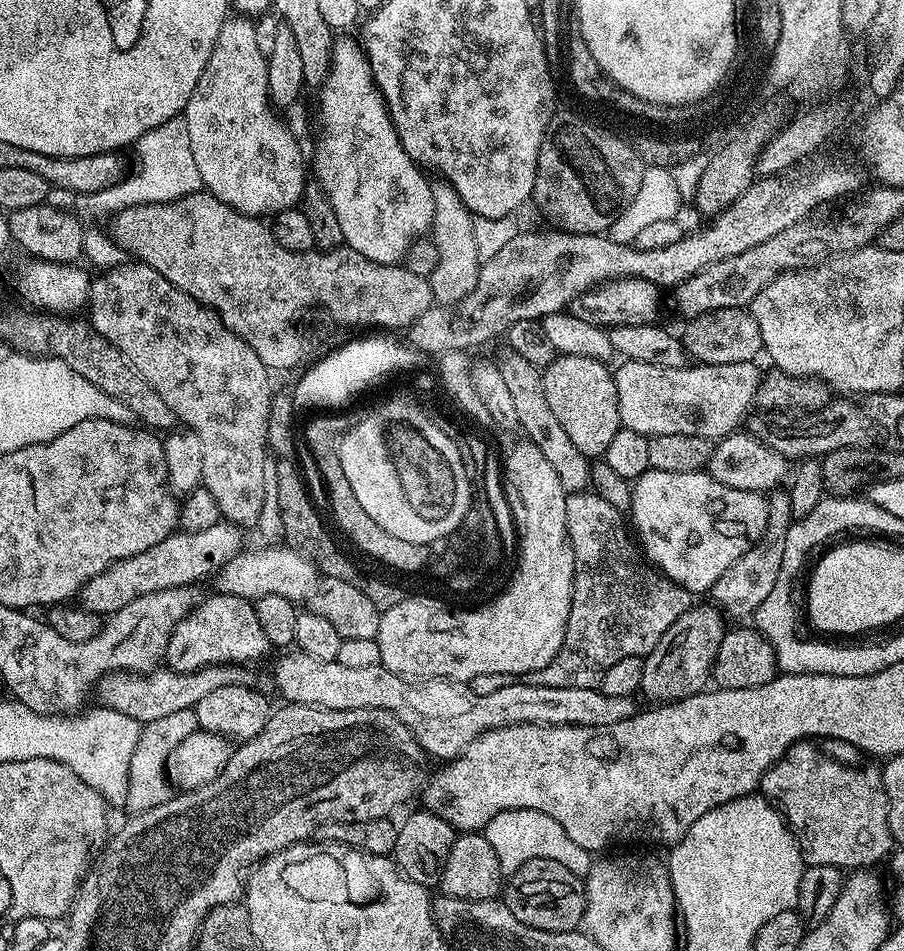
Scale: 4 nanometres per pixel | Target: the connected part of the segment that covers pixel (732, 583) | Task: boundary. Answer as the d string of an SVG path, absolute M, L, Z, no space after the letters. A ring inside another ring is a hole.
M773 491L767 497L767 501L768 529L764 531L764 539L755 548L751 548L749 552L744 554L742 558L738 558L738 562L734 562L734 566L730 566L730 570L726 570L726 574L722 574L722 578L718 578L718 582L714 582L712 587L711 603L725 617L755 617L758 606L762 606L762 602L766 602L770 590L774 590L774 586L778 582L778 574L782 570L784 536L788 533L788 527L791 526L794 517L787 491Z

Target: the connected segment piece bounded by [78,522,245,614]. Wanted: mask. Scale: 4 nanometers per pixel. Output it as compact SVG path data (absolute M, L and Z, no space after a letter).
M221 522L210 526L207 530L197 532L173 531L172 535L158 542L158 546L150 546L150 550L142 550L126 560L114 562L102 574L90 578L80 591L79 603L88 612L111 614L122 610L126 602L134 602L134 598L142 598L142 594L154 594L154 590L170 590L187 584L195 585L196 580L214 574L224 567L230 558L234 558L245 547L241 525Z

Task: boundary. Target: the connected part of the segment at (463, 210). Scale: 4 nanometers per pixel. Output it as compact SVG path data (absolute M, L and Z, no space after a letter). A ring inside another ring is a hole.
M433 183L432 193L434 218L430 237L436 247L436 269L430 272L432 298L437 305L453 306L461 304L471 292L475 292L478 282L482 262L478 258L478 245L474 242L474 217L448 183Z

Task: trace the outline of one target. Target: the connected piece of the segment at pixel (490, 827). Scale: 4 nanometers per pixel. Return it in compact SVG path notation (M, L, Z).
M502 810L502 814L494 814L494 818L490 818L490 822L482 829L482 834L490 842L494 854L498 854L498 866L504 874L517 872L534 858L546 858L566 866L570 874L584 878L594 863L593 853L582 850L582 846L571 840L566 830L562 830L562 826L550 818L550 814L542 814L538 810Z

